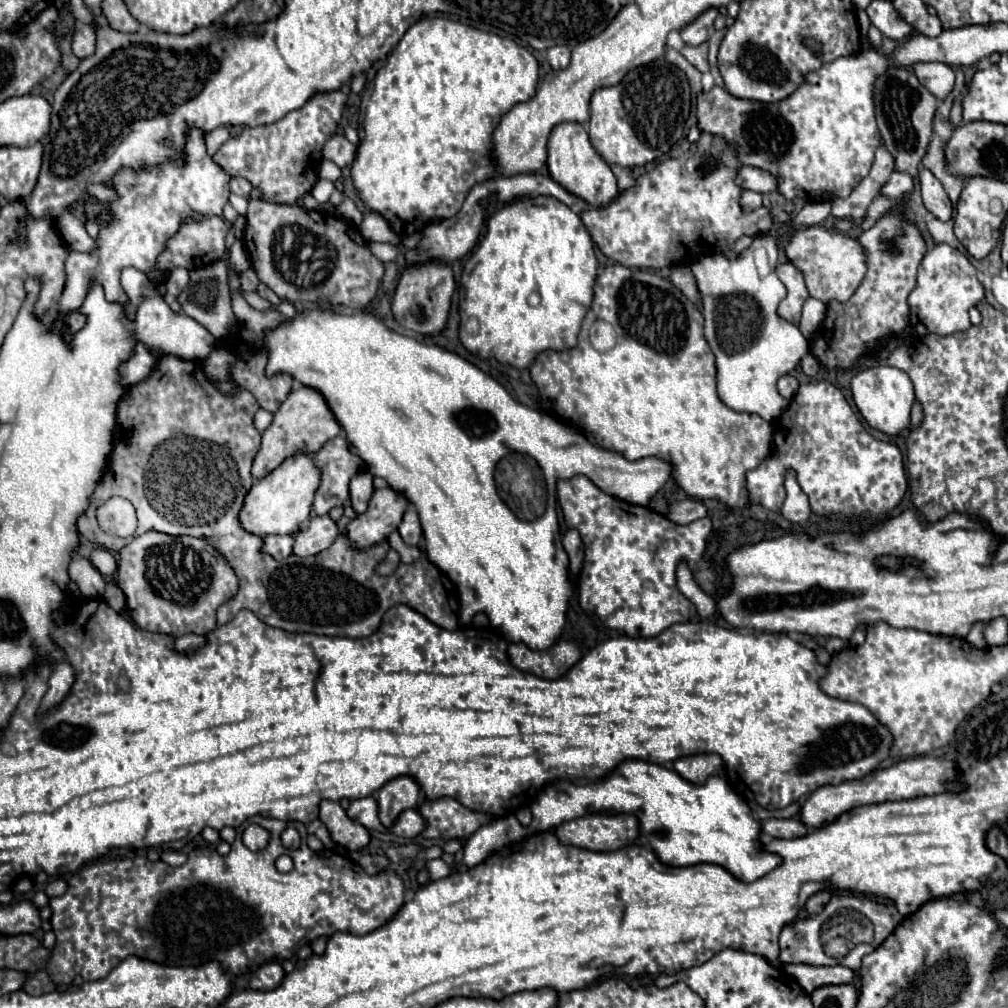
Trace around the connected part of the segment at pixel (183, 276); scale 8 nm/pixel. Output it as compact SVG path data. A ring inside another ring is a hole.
M176 269L170 273L168 281L166 281L166 293L164 293L164 301L172 307L174 313L180 313L182 311L182 305L178 301L180 293L188 287L190 283L190 273L186 269Z

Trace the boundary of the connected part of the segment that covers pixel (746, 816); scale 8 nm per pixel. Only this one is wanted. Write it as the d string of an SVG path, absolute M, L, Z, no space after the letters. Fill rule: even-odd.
M626 759L618 767L608 771L602 779L598 779L596 783L590 783L590 785L576 785L570 781L566 781L566 785L562 789L548 789L548 785L546 785L546 791L542 791L538 795L538 799L532 803L532 815L534 815L532 827L523 827L514 815L498 817L494 823L480 827L464 845L464 865L474 867L474 865L482 863L490 853L500 851L504 845L518 843L536 831L548 831L568 819L584 817L590 813L634 815L640 823L640 833L648 839L648 843L654 849L654 853L658 855L658 859L670 867L690 867L690 865L698 865L698 863L714 863L714 865L724 867L738 879L756 881L756 879L764 877L766 873L770 873L780 863L778 855L760 851L760 841L758 841L760 823L752 817L750 807L728 787L728 783L724 779L712 777L712 779L708 779L706 785L696 787L694 783L680 779L680 775L676 771L670 771L662 765L640 761L640 759Z

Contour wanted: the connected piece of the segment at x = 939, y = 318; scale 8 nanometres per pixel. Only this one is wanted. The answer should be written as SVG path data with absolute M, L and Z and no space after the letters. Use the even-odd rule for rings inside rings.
M936 245L932 251L924 255L918 267L918 283L908 297L908 305L910 309L914 309L916 317L926 325L930 333L952 335L956 331L966 331L970 327L968 311L984 299L984 287L978 281L976 273L978 271L968 261L968 257L950 245Z

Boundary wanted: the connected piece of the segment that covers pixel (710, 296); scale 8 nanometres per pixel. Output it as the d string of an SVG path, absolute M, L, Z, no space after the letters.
M786 227L776 235L758 235L754 237L754 245L736 257L726 257L722 253L702 255L690 265L704 303L702 317L706 321L706 341L716 355L718 395L724 397L730 409L756 413L766 421L786 411L788 401L776 391L776 381L790 373L806 353L806 341L800 329L776 313L786 295L786 287L776 275L776 243L786 235Z

